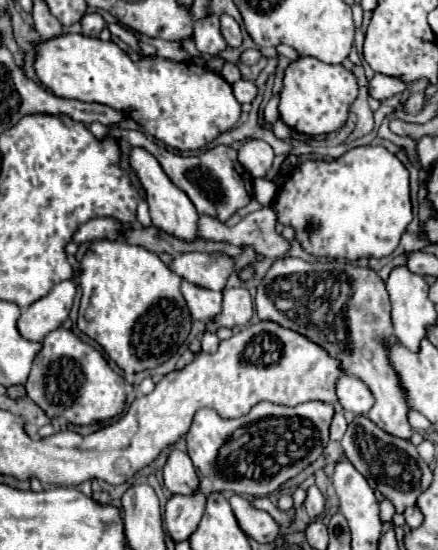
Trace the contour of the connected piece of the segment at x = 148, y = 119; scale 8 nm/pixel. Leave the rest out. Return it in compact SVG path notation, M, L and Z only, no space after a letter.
M64 34L62 38L52 38L50 42L42 42L38 46L34 68L40 80L56 96L76 98L80 102L98 102L126 112L156 140L182 152L204 148L214 138L236 126L240 118L240 104L232 94L232 86L218 72L212 72L194 62L174 62L160 56L142 56L138 62L132 62L130 56L112 40L104 42L100 38L88 38L82 34Z

